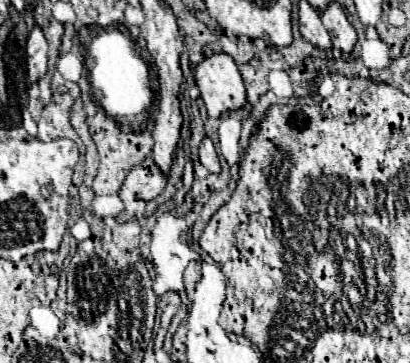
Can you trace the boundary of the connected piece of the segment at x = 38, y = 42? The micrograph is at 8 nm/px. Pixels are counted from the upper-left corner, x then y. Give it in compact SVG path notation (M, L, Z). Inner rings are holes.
M35 26L27 40L27 76L29 82L37 82L47 72L47 40L39 26Z

